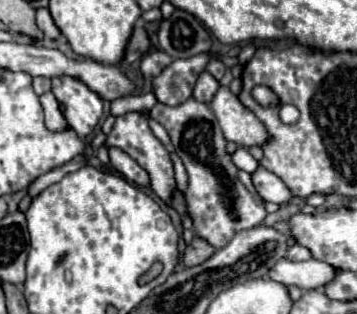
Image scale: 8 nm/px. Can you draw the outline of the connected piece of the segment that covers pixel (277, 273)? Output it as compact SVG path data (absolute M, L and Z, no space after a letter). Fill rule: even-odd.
M280 259L272 269L268 269L268 279L282 285L296 285L300 289L324 287L324 283L328 283L332 275L336 275L336 269L318 259L308 259L302 263Z

